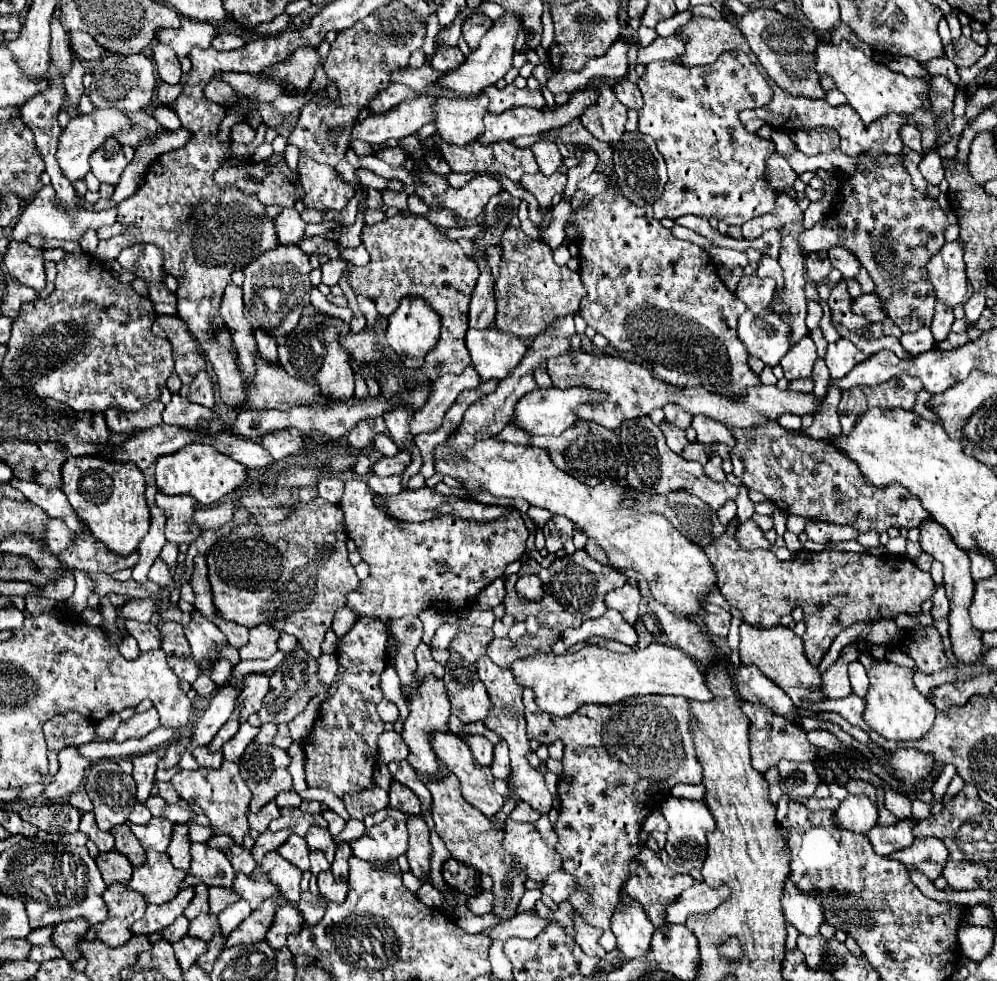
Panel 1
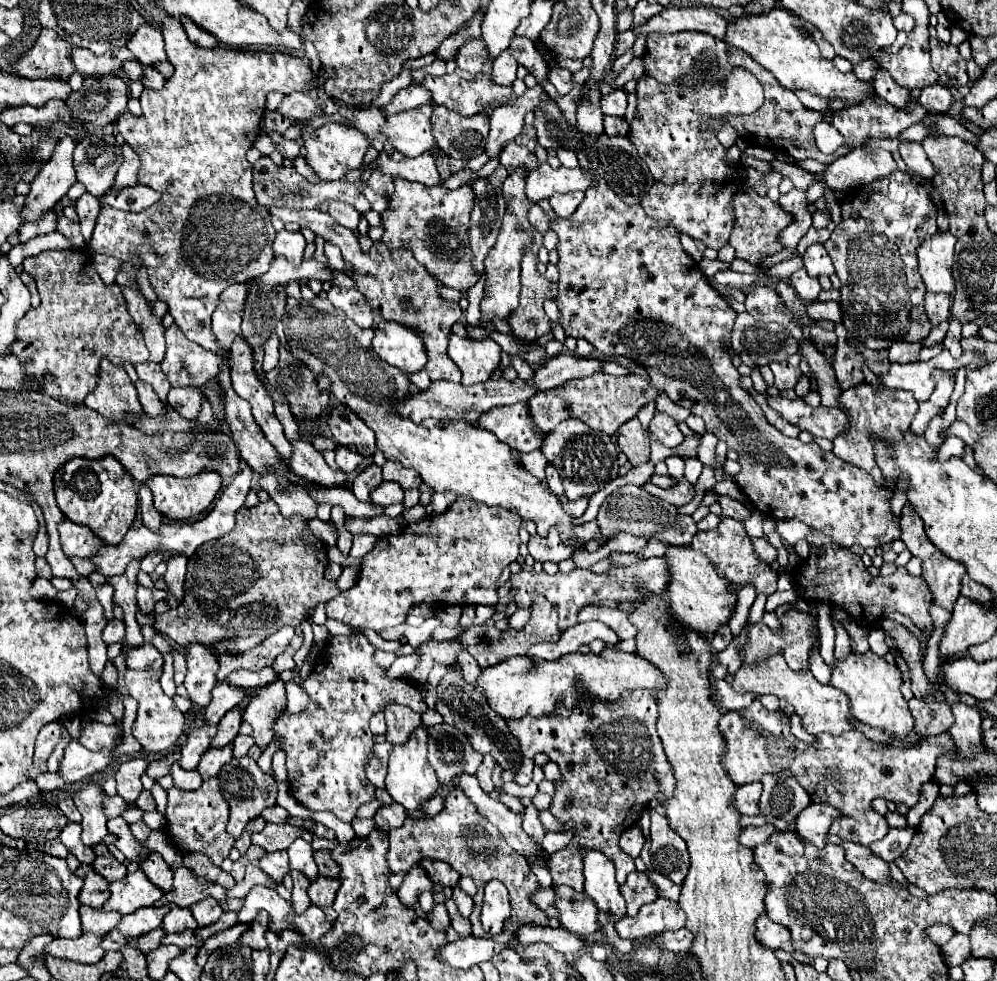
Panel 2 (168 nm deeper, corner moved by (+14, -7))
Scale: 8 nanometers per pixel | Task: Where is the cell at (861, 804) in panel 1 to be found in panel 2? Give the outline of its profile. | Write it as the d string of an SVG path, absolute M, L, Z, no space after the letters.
M812 803L810 807L806 807L806 811L802 811L802 815L798 815L794 831L798 833L798 837L806 839L808 843L814 843L814 847L824 847L824 839L836 817L838 809L834 809L832 805Z

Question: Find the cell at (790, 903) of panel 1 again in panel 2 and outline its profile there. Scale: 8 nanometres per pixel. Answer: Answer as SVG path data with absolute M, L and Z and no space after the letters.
M762 915L758 919L756 927L758 927L756 929L758 943L762 943L764 947L770 947L770 949L782 949L782 951L790 953L800 963L810 963L810 957L808 955L804 955L804 953L800 953L800 951L794 949L794 943L790 939L790 931L786 927L782 927L778 923L772 923L768 919L768 915Z

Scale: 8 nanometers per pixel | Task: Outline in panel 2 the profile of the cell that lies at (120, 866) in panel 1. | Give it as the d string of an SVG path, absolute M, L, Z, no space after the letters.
M80 865L76 869L76 875L80 879L84 879L84 887L82 887L80 895L78 895L80 905L88 905L88 907L100 909L104 905L104 901L110 897L108 881L102 875L98 875L90 865Z

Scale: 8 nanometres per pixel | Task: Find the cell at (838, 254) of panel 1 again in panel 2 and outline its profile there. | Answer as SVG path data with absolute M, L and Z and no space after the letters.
M814 243L806 249L806 253L802 255L802 261L804 261L804 269L806 273L818 277L818 275L834 275L834 267L832 267L832 261L826 253L826 249L822 247L822 243Z

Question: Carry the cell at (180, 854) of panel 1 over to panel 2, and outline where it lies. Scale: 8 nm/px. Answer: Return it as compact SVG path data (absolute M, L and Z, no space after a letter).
M150 853L148 859L144 863L140 863L140 869L148 875L148 879L162 889L164 893L168 893L172 889L172 869L168 867L168 863L162 859L162 855L158 853Z

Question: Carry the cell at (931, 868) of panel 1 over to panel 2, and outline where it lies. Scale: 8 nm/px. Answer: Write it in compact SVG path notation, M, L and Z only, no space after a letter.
M842 841L840 843L846 851L846 859L866 877L872 879L876 883L888 883L890 879L890 871L888 871L888 863L884 863L882 859L878 859L868 847L852 843L852 841Z

